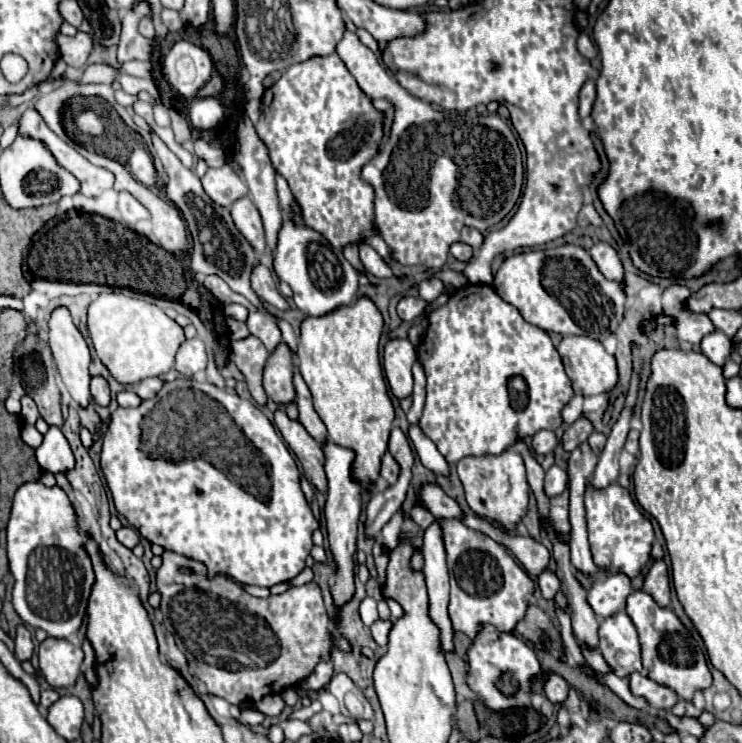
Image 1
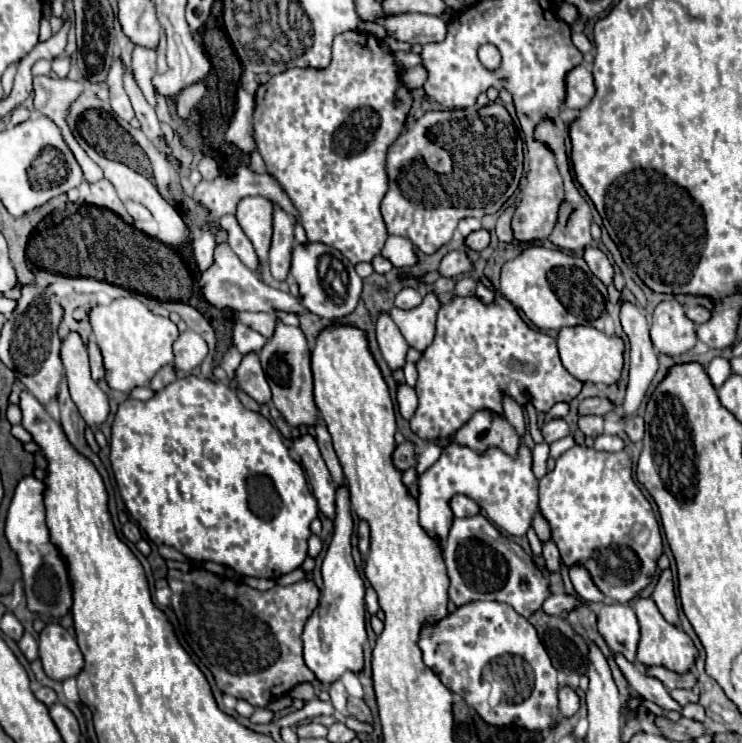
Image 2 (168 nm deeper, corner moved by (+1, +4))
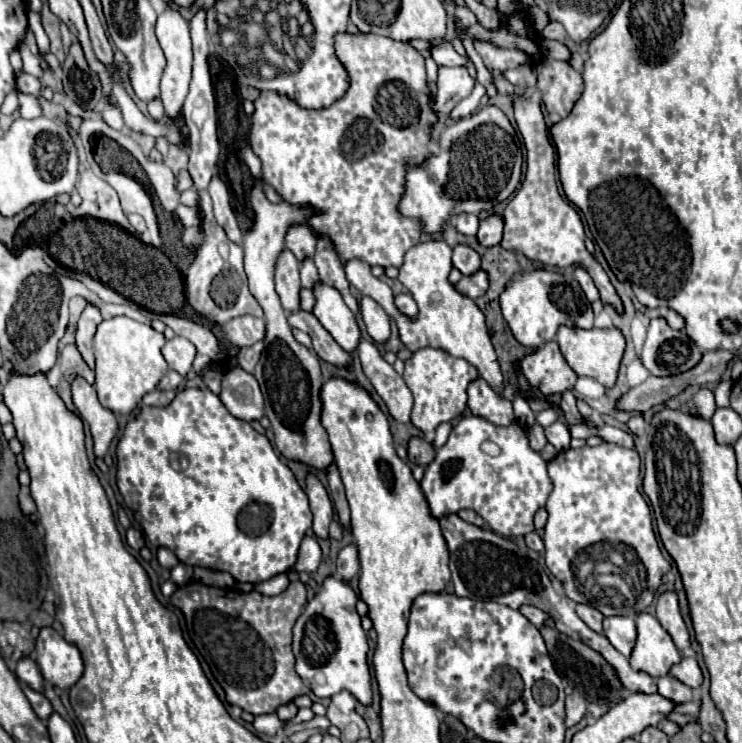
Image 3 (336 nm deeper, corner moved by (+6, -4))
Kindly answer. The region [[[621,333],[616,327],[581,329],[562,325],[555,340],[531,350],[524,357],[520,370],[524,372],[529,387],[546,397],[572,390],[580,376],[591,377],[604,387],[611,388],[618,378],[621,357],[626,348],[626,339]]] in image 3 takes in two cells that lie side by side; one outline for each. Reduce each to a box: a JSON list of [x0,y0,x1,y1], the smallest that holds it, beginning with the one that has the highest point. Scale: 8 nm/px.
[[555,325,626,388],[520,340,578,397]]

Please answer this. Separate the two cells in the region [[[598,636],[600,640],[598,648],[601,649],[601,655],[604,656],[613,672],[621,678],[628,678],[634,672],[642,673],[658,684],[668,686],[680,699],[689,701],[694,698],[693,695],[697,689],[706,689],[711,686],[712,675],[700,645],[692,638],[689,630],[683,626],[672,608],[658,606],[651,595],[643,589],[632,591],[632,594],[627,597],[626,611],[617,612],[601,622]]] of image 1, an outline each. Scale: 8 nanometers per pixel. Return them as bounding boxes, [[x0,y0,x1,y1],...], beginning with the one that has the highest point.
[[626,589,712,701],[598,611,642,678]]

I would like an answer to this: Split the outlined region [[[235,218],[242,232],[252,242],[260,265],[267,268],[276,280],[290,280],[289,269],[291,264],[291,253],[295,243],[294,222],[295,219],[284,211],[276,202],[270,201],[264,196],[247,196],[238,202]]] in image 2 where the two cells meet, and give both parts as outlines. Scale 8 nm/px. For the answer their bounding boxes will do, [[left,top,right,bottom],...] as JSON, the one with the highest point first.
[[235,196,273,266],[267,202,295,280]]

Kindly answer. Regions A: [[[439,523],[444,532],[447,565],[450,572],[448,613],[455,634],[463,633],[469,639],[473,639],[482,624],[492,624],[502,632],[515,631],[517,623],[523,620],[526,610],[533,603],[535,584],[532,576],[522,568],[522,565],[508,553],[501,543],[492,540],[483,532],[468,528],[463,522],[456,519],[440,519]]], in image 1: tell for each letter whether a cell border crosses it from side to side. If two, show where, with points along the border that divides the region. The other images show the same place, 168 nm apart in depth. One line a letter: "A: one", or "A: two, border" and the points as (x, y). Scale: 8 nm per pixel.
A: one

